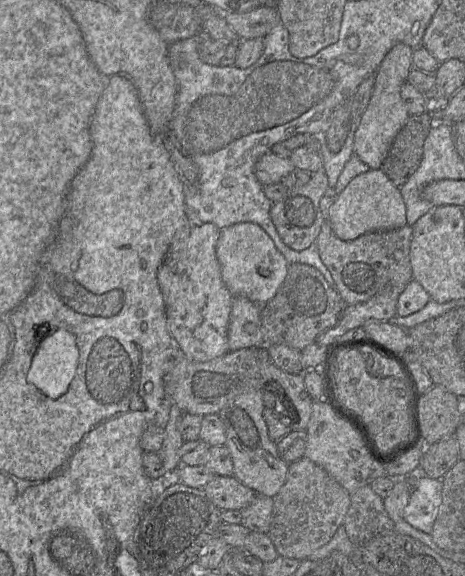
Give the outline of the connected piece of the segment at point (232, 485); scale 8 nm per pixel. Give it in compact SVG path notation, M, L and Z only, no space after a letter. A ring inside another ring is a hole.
M215 475L202 489L204 489L207 497L222 511L240 511L256 497L252 489L244 486L233 475Z

